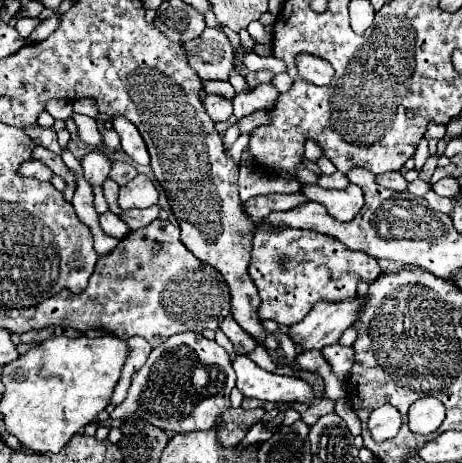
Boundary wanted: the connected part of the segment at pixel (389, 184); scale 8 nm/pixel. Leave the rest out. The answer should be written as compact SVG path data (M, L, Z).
M385 172L385 174L379 174L379 176L377 176L377 182L379 182L383 188L395 190L395 192L407 190L407 180L403 178L401 172Z

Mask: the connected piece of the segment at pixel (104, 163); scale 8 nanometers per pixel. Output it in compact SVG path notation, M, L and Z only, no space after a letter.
M93 150L91 154L87 154L81 162L83 166L83 176L91 186L101 186L103 180L107 178L109 170L111 170L111 162L97 150Z

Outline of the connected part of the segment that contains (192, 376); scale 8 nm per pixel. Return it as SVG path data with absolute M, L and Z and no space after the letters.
M197 332L175 334L153 348L143 368L133 374L127 398L111 412L111 418L137 416L167 432L211 430L217 418L229 408L229 394L233 388L235 370L225 348Z

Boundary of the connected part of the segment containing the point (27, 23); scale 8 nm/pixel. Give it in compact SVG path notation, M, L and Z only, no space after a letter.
M22 18L20 21L16 22L15 28L20 36L27 38L27 36L35 30L37 24L39 24L39 18Z

